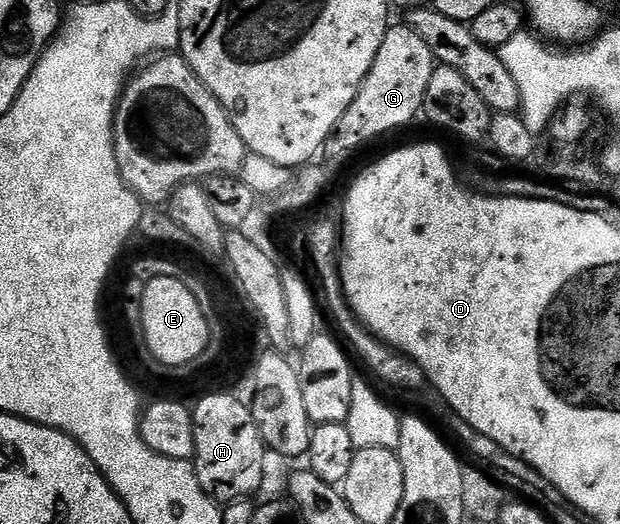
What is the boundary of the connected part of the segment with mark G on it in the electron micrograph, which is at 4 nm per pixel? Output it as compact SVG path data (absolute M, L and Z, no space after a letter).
M408 25L394 26L387 26L384 41L380 41L380 53L376 53L376 61L372 61L372 69L368 69L352 105L348 105L344 117L340 117L338 128L327 139L324 148L327 156L350 155L357 147L397 127L408 126L423 110L428 81L432 81L436 66L434 54L428 45L424 45L424 37L420 37L420 33Z

